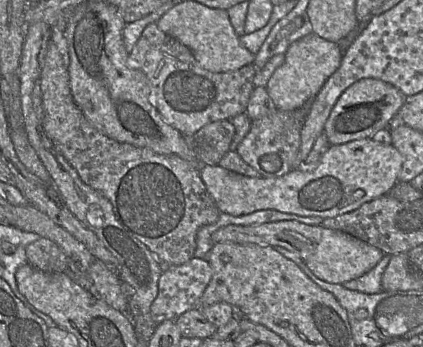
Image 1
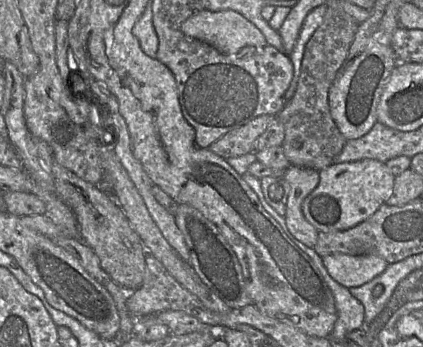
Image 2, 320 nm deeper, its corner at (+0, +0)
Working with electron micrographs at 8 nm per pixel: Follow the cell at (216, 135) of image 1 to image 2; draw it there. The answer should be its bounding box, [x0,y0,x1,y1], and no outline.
[208,115,276,158]

